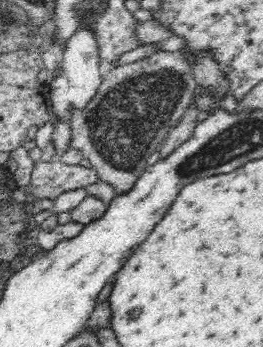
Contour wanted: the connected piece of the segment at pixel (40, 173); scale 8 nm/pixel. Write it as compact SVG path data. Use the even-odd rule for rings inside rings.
M57 159L35 161L29 184L31 195L28 206L37 199L54 200L62 192L85 188L99 180L100 176L93 167L65 164Z

